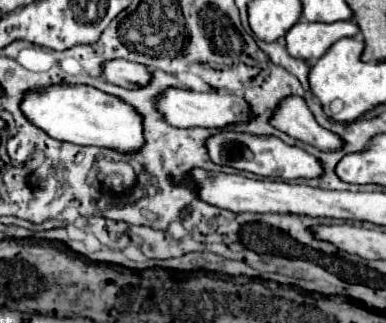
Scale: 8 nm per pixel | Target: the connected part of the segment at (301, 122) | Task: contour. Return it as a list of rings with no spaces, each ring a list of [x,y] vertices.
[[[289,96],[279,104],[277,114],[273,116],[273,126],[287,132],[289,136],[315,146],[317,150],[335,152],[345,146],[343,138],[339,138],[335,132],[325,130],[313,120],[311,110],[307,108],[305,100],[299,96]]]

